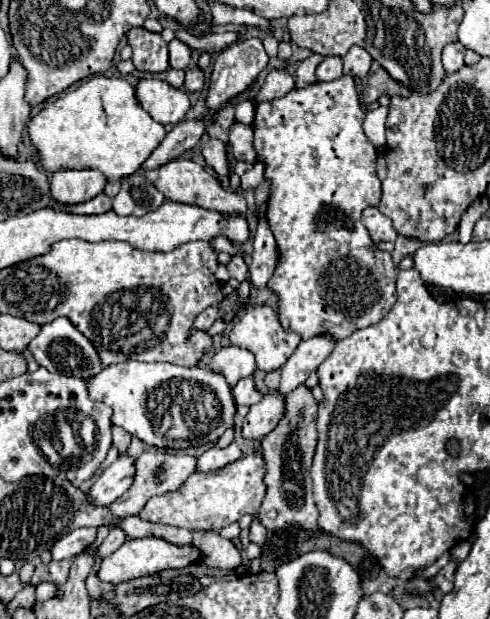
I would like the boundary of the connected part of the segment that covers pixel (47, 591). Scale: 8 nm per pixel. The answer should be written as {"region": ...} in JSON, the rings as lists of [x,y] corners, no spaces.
{"region":[[[42,582],[42,584],[38,584],[36,600],[38,600],[38,602],[48,600],[48,598],[54,594],[54,590],[56,590],[56,588],[58,588],[58,584],[56,584],[56,582]]]}

